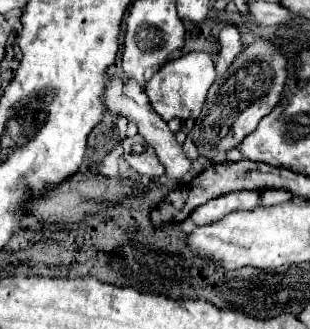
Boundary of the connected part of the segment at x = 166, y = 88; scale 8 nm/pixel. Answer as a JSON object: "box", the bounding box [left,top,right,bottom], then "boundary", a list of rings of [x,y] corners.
{"box":[145,53,215,121],"boundary":[[[185,53],[179,59],[167,61],[147,83],[145,83],[145,95],[155,109],[157,115],[161,115],[165,121],[169,119],[197,119],[201,113],[201,107],[205,103],[205,95],[215,79],[215,65],[211,61],[211,55],[207,53]]]}

